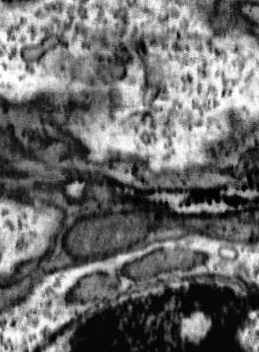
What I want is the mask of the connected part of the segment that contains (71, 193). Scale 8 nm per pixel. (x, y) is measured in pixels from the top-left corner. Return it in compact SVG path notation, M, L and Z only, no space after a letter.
M75 179L75 181L69 181L69 183L65 185L65 195L67 195L69 199L73 199L73 201L83 199L83 191L85 191L85 181Z

